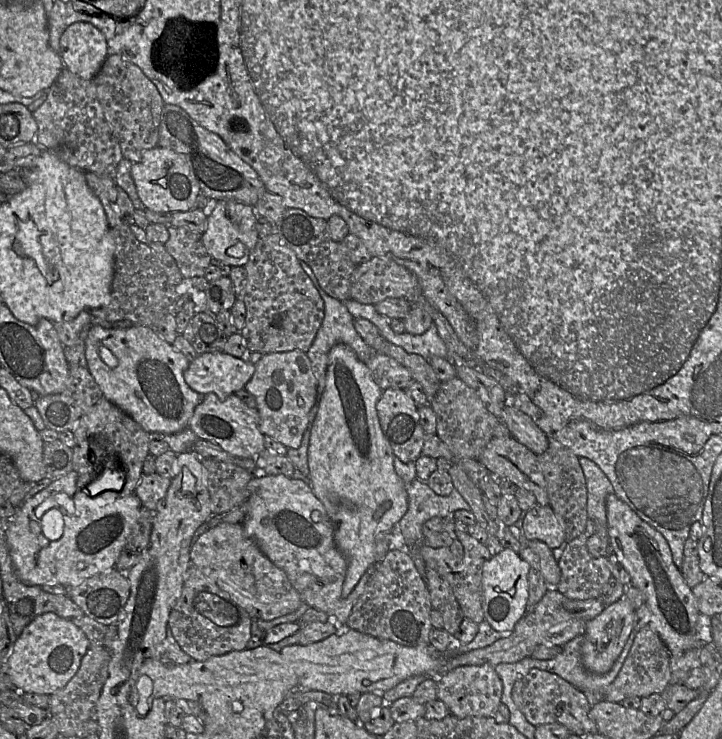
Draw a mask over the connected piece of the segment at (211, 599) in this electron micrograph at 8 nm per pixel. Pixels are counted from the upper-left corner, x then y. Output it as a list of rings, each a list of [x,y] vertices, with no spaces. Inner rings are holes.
[[[191,565],[184,577],[181,594],[172,608],[168,627],[181,647],[193,661],[244,650],[251,636],[252,618],[226,592]]]

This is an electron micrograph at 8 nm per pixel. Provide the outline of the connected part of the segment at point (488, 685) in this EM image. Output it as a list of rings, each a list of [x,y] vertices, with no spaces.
[[[482,665],[459,666],[436,677],[437,699],[444,702],[451,715],[458,718],[488,717],[501,703],[503,684],[494,666]]]

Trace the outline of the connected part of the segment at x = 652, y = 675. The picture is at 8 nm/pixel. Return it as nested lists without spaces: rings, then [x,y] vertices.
[[[649,626],[641,629],[616,679],[606,688],[601,700],[621,703],[627,698],[662,694],[671,682],[671,653],[655,630]]]

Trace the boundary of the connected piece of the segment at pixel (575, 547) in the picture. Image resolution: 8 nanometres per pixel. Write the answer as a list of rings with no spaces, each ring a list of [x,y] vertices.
[[[587,533],[571,540],[558,561],[561,579],[557,589],[574,600],[597,599],[612,577],[607,557],[593,557],[587,549]]]

